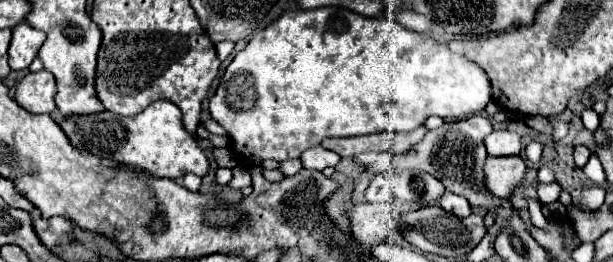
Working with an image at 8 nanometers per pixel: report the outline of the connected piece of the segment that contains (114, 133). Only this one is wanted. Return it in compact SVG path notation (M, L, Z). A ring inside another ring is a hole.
M157 100L133 118L103 110L89 116L63 116L59 126L77 150L85 150L99 158L109 158L121 164L131 164L151 172L157 178L179 180L189 172L205 176L209 170L209 162L205 152L199 148L199 140L183 128L181 110L169 100Z

